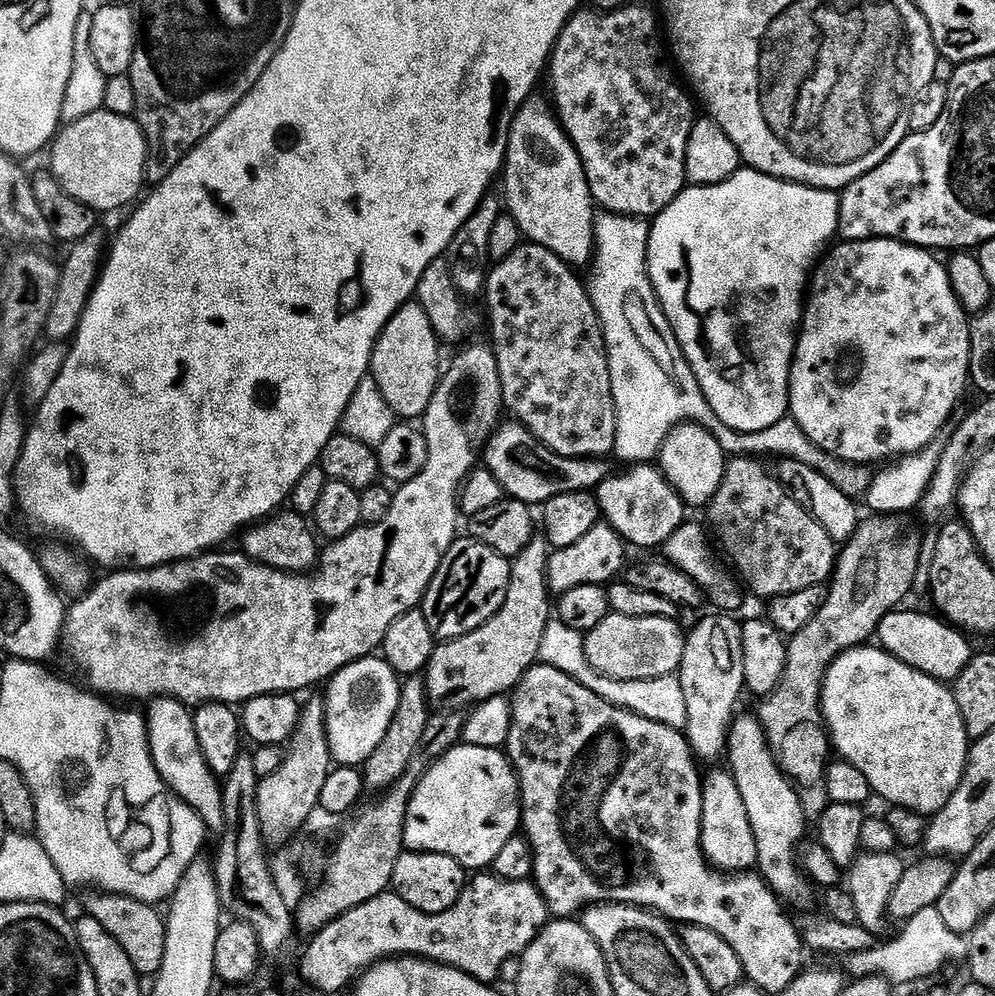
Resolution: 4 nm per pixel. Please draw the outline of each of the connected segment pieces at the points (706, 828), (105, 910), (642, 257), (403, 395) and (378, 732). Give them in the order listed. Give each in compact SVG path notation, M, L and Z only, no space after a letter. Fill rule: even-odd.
M713 767L713 772L703 777L703 820L700 823L700 848L712 867L735 874L751 871L757 865L757 842L750 827L742 794L738 791L732 773L727 767Z
M97 891L84 904L83 911L99 922L102 930L126 950L130 962L134 962L134 970L141 977L152 978L159 972L162 966L162 958L166 954L166 934L168 926L165 917L159 907L147 904L141 900L135 900L129 896L119 896L113 892Z
M601 211L596 217L596 246L594 259L590 265L592 271L592 284L590 280L590 295L592 304L596 307L596 313L600 319L600 325L604 331L604 341L608 351L608 365L610 366L610 382L614 394L614 406L618 418L618 434L616 435L615 459L625 460L625 465L646 464L655 461L660 455L660 448L666 442L670 430L674 430L677 424L697 424L710 434L722 446L722 450L729 457L754 456L757 458L783 458L785 460L797 460L814 470L818 470L842 494L853 498L860 498L867 493L872 486L873 473L865 465L852 464L848 460L839 460L829 452L823 452L798 426L791 415L783 416L774 426L766 426L766 430L757 432L739 432L730 426L726 426L714 414L710 402L702 394L700 383L696 380L692 368L688 365L688 359L680 344L672 332L670 322L666 314L660 308L660 299L656 297L654 286L650 282L648 273L648 229L647 219L638 216L619 216L617 212Z
M418 302L403 304L373 344L370 378L378 382L382 398L401 421L416 422L426 414L442 375L440 347L434 326Z
M373 654L336 673L335 684L336 689L326 696L330 739L335 745L334 752L337 757L345 756L348 759L345 761L360 766L368 759L374 746L382 742L386 730L390 730L394 710L398 710L401 681L396 671L383 658ZM347 736L352 739L352 744L340 744Z

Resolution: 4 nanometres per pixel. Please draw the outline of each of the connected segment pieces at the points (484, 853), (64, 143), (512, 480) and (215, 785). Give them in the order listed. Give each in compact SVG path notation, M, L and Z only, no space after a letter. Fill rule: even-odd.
M456 745L426 770L410 798L404 826L404 847L410 852L433 852L454 858L466 870L488 870L502 846L521 831L520 783L507 755L498 748Z
M103 110L86 114L86 118L78 118L73 124L64 124L61 127L56 133L56 139L50 145L51 152L50 171L58 183L64 187L66 194L78 198L78 202L90 206L97 214L116 212L127 204L135 205L141 195L140 187L145 187L144 171L148 157L148 143L143 130L133 117L110 114Z
M501 423L484 445L482 464L498 478L505 493L529 506L543 506L550 498L567 492L592 492L610 474L603 459L575 460L552 452L523 423Z
M161 696L147 705L148 741L154 758L154 766L166 786L180 800L195 810L207 831L223 833L226 828L222 784L216 775L206 766L202 758L202 746L198 746L198 734L194 734L194 718L189 705Z

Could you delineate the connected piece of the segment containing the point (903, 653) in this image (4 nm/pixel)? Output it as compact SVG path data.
M897 610L882 618L876 631L879 647L901 660L906 666L930 678L941 682L955 682L973 658L974 649L971 644L973 641L959 628L954 628L941 619L939 615L923 616L920 612L904 611Z

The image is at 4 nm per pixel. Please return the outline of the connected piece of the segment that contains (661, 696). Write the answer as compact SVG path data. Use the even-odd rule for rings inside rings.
M558 618L549 619L545 632L542 634L542 646L540 647L539 663L549 664L562 674L574 678L582 686L594 690L598 698L610 702L619 708L630 710L642 718L650 718L650 722L662 722L662 726L679 728L684 730L687 726L686 701L682 694L679 675L663 676L662 678L646 678L645 680L619 680L610 678L594 666L586 658L586 646L584 645L585 633L578 630L570 630Z

